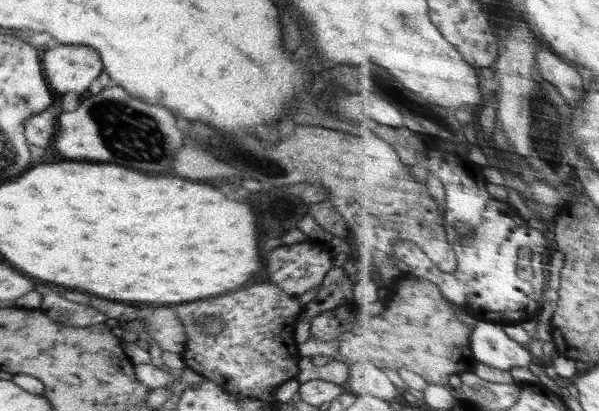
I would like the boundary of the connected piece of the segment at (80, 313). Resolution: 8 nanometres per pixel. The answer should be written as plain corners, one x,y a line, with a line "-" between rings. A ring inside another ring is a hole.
36,286
36,292
42,294
40,310
46,312
58,324
64,324
64,326
92,326
92,324
100,324
100,322
110,322
106,318
106,314
102,314
102,312
90,308
90,306
64,300
62,296
58,296
54,292
46,292
44,286

